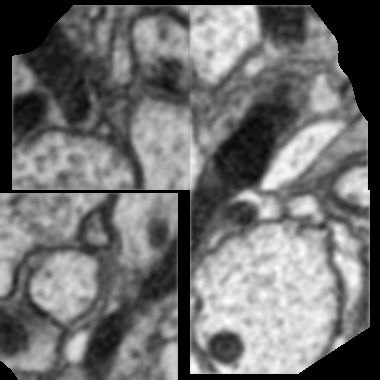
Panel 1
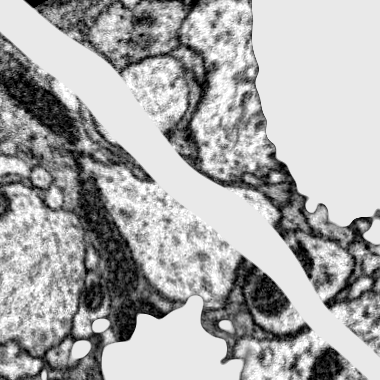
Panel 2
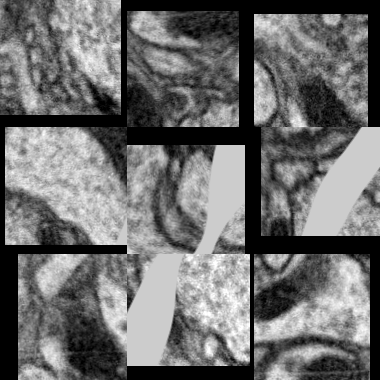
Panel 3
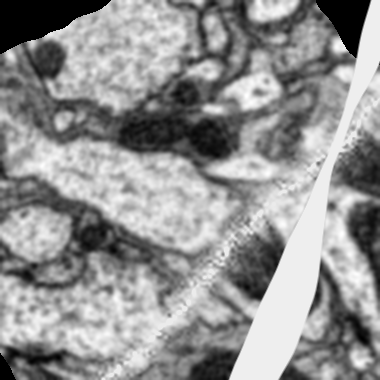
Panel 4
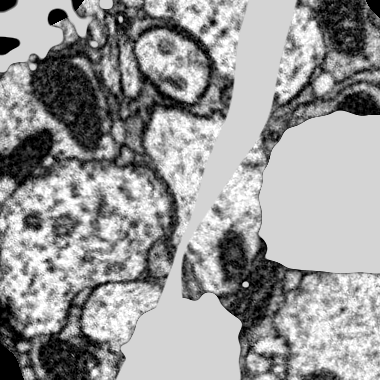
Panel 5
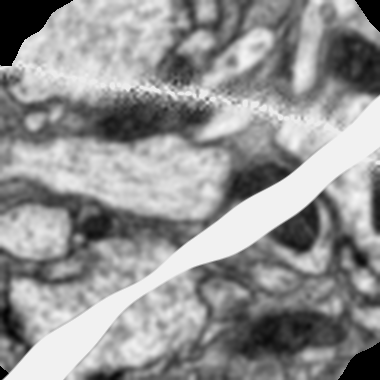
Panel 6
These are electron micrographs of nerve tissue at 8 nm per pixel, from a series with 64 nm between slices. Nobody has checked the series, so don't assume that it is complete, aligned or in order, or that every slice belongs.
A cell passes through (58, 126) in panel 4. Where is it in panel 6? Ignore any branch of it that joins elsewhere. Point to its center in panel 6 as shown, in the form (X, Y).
(34, 121)

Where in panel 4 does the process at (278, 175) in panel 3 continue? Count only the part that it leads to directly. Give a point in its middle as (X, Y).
(215, 30)

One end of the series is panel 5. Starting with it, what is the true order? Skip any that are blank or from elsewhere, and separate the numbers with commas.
5, 1, 2, 3, 6, 4

